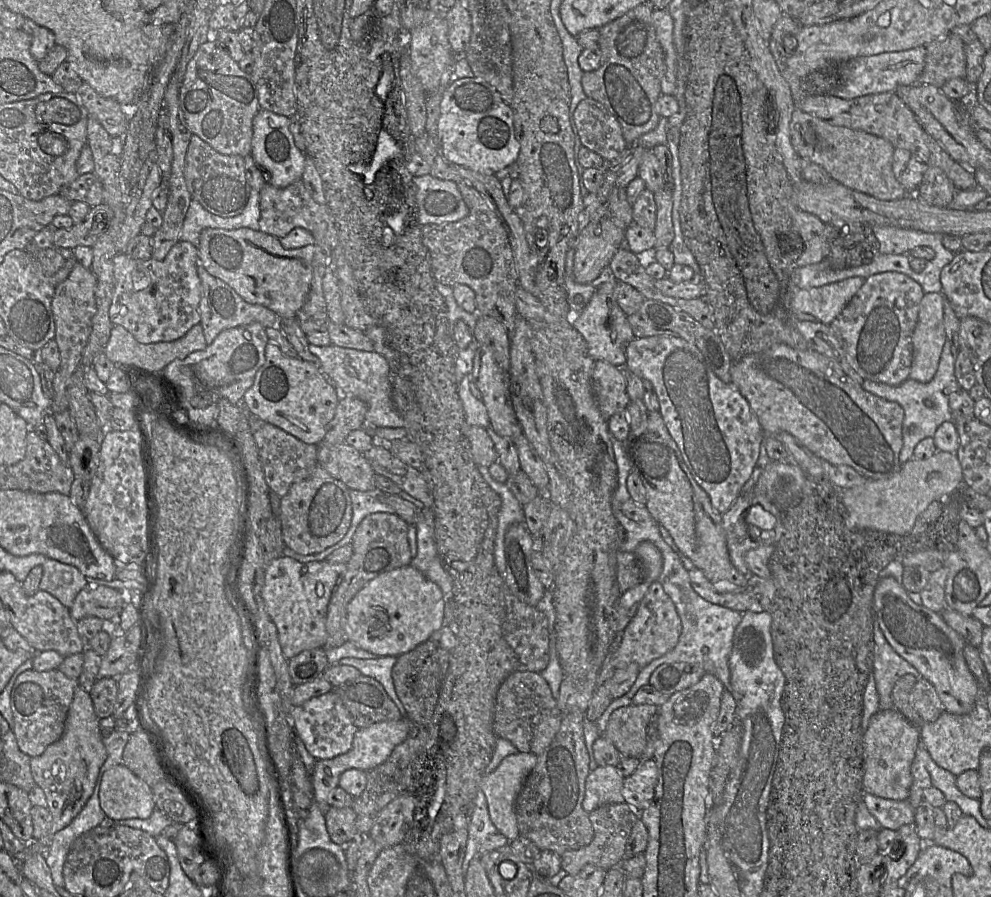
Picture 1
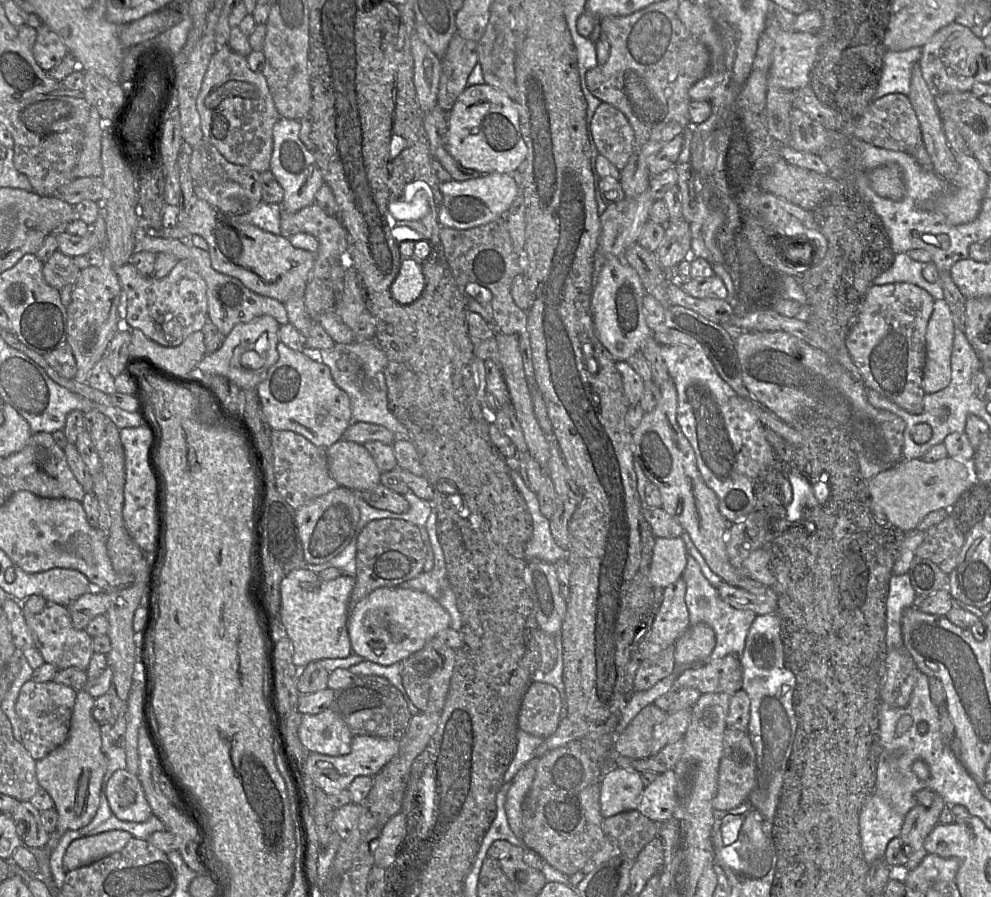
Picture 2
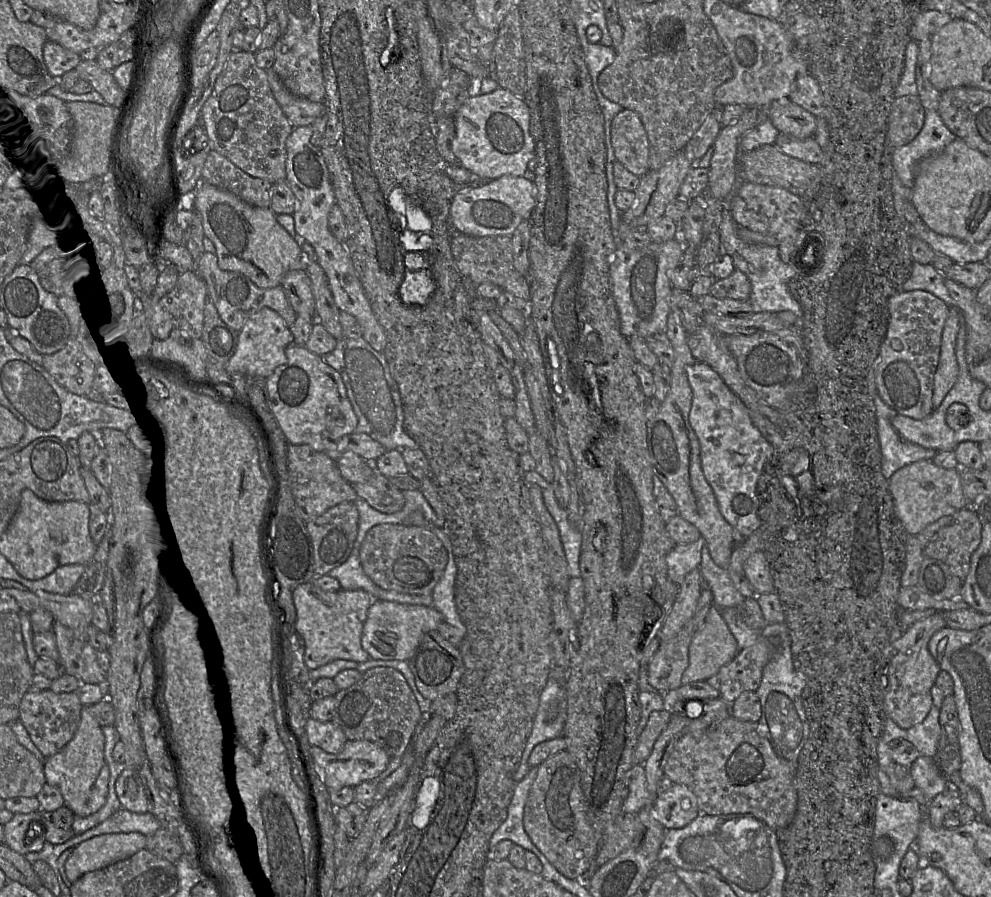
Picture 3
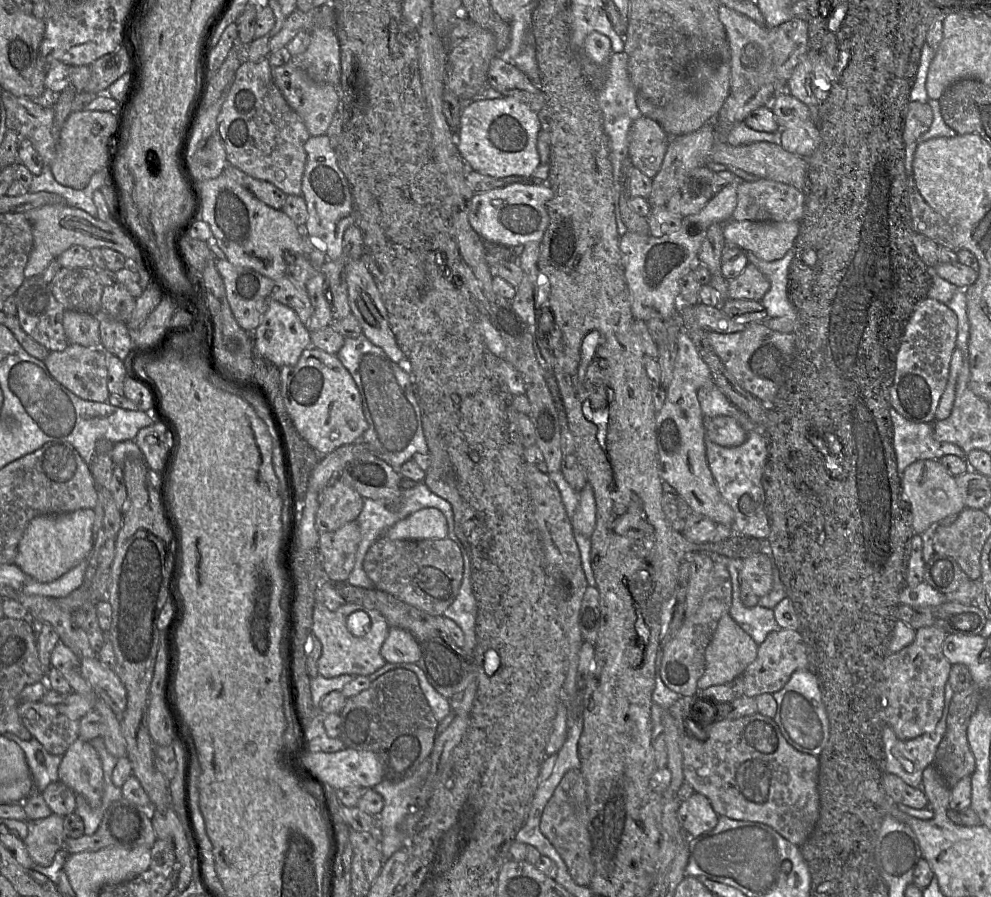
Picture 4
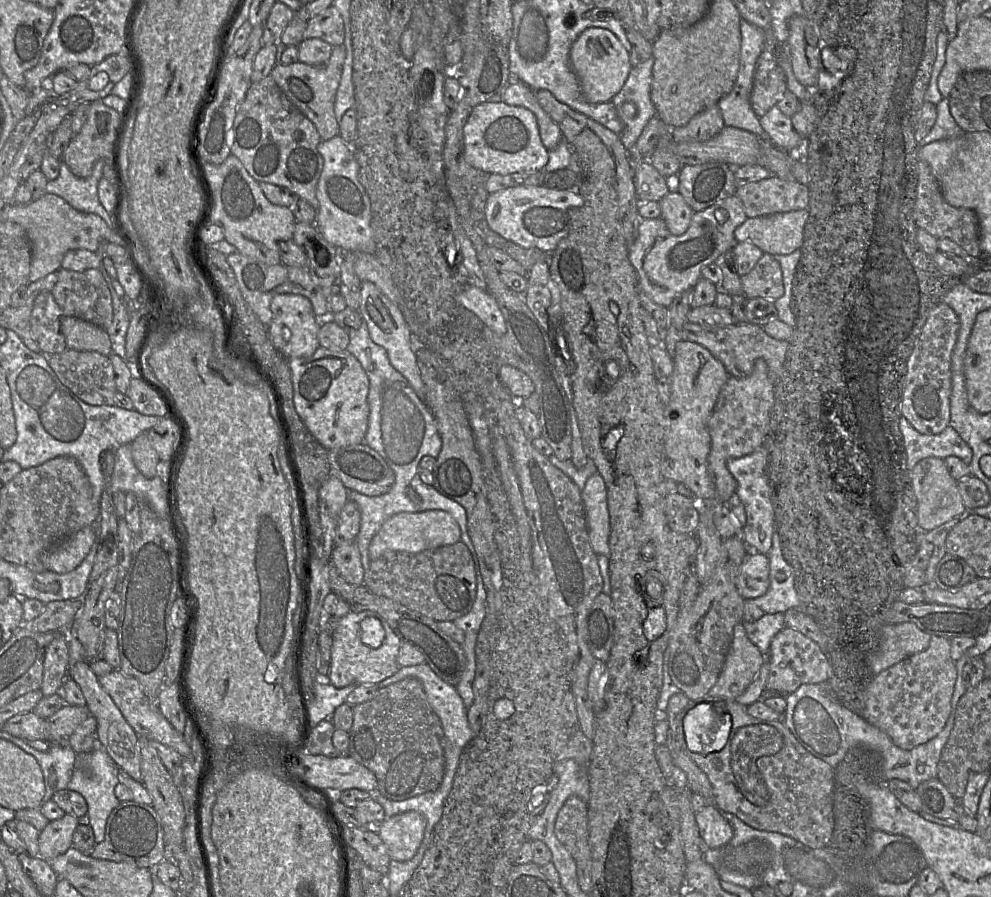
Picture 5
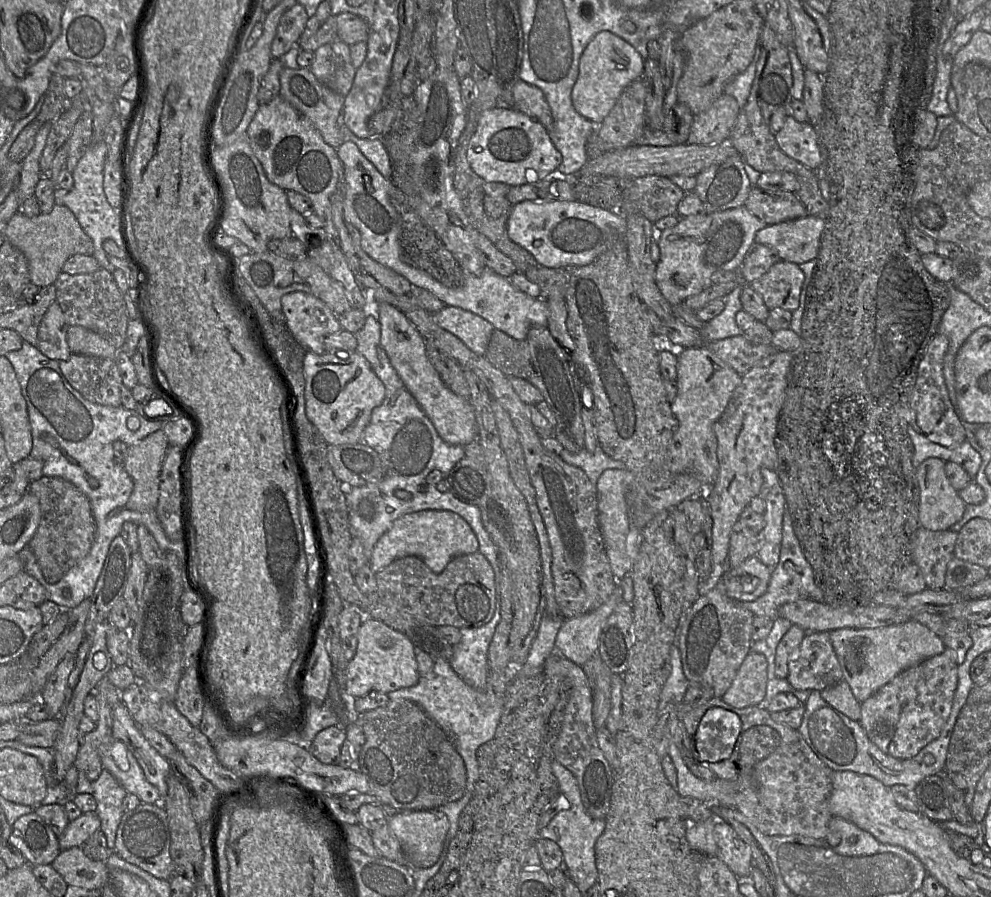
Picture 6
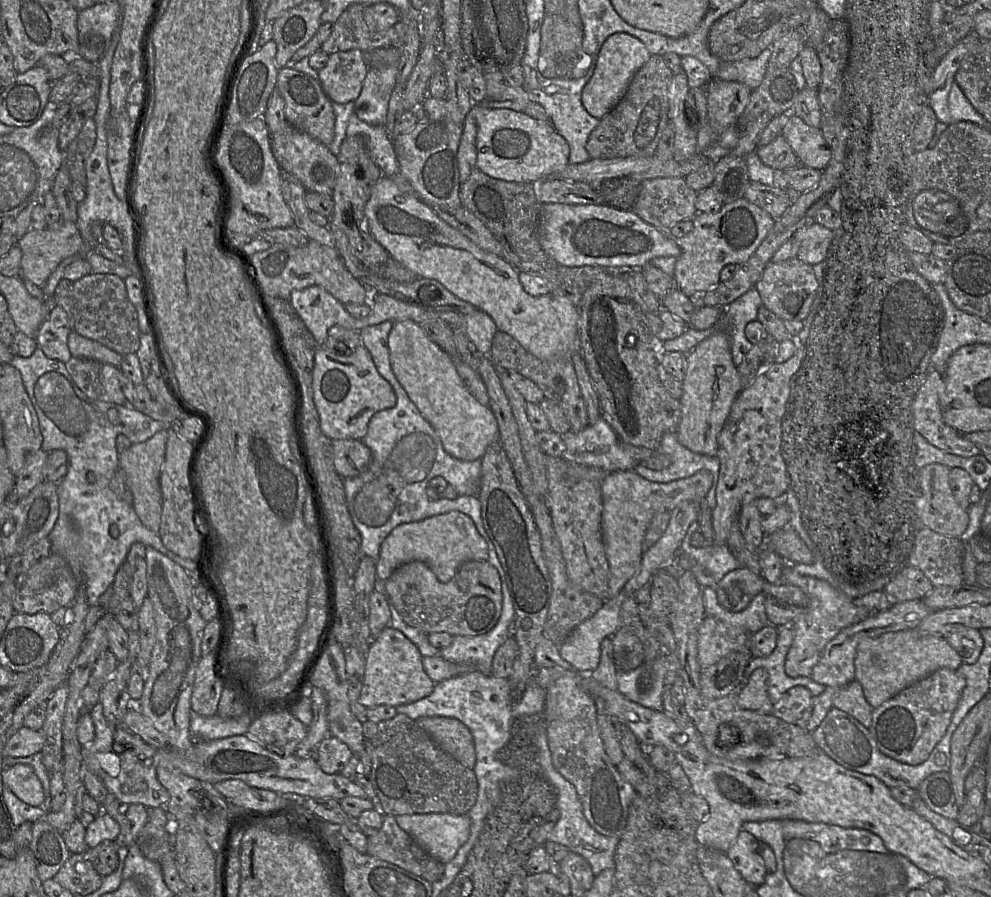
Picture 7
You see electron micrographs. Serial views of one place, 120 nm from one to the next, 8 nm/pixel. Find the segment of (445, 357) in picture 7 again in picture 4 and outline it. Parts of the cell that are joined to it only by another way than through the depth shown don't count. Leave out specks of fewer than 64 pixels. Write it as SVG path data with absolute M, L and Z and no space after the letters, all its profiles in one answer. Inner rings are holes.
M353 260L346 264L344 274L351 315L359 322L362 329L362 335L365 335L372 344L381 348L391 361L400 365L407 371L407 362L403 352L398 347L395 336L391 330L387 310L381 298L381 294L367 267L362 260Z

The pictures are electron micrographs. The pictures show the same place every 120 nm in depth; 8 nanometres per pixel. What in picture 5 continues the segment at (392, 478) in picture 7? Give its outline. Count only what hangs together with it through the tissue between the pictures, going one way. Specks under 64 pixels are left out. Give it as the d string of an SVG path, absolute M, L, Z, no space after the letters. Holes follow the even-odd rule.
M365 323L350 334L347 352L360 362L369 378L369 425L364 443L375 450L394 473L394 484L391 489L380 496L366 496L355 491L349 491L349 499L354 501L360 510L360 529L356 538L361 564L365 572L369 570L369 546L371 540L381 526L391 517L399 513L416 513L428 510L442 510L449 513L458 523L461 530L461 542L473 555L476 573L478 556L473 542L468 535L466 510L457 502L439 493L433 486L422 482L417 475L420 461L424 456L436 459L442 447L433 414L418 397L407 379L390 363L387 351L375 344Z

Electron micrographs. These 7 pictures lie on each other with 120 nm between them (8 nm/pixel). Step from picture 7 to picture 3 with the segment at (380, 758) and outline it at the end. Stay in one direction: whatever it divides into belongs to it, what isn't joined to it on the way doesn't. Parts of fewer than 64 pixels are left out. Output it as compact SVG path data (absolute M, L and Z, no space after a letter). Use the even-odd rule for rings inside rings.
M388 667L364 672L358 682L333 696L334 719L347 740L368 740L385 750L390 758L402 757L423 715L404 676Z

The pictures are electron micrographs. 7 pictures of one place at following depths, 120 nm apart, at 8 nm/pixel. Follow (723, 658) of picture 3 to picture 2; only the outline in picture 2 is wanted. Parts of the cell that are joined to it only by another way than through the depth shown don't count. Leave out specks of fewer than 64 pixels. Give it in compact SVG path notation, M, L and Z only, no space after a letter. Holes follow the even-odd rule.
M706 623L690 626L675 642L675 675L686 668L705 662L716 644L714 630Z

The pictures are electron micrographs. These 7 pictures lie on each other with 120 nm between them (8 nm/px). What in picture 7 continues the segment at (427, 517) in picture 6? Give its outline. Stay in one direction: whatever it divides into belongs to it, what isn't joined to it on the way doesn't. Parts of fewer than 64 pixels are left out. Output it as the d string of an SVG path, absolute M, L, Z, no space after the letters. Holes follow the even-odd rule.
M452 511L394 528L380 546L376 577L386 581L400 565L419 561L426 564L441 583L447 583L463 563L487 560L487 543L479 535L471 518Z

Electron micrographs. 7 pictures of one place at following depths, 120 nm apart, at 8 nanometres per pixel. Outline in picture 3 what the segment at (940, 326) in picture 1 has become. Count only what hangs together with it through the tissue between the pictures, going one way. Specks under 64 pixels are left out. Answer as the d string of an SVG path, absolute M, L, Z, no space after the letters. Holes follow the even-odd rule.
M950 307L950 314L945 322L940 359L934 375L933 407L937 409L947 393L955 385L959 366L956 357L957 333L959 331L959 313L955 307Z

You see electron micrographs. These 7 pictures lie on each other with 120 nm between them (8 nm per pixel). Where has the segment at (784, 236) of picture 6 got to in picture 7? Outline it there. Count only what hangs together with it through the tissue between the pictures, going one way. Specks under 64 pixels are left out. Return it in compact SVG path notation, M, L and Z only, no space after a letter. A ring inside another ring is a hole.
M815 221L807 222L791 238L798 246L796 258L812 266L823 262L833 238L830 229Z

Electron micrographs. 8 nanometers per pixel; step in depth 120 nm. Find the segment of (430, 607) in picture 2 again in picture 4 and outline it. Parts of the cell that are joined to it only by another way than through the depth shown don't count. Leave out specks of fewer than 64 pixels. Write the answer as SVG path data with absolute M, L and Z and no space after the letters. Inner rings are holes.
M395 627L389 628L380 652L388 663L417 663L420 657L420 649L413 636Z

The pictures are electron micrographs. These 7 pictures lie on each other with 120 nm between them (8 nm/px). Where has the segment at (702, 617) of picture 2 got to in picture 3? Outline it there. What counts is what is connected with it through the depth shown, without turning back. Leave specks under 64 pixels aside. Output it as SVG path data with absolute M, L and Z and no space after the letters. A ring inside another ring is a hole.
M747 597L738 607L718 607L737 641L739 650L754 644L767 624L755 597Z

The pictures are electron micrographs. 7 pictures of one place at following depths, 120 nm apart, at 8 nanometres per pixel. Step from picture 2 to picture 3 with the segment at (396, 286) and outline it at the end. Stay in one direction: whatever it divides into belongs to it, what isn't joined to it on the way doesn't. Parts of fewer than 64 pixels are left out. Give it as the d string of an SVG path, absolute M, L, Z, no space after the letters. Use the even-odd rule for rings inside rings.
M430 267L407 270L399 287L399 296L406 306L424 306L435 290Z

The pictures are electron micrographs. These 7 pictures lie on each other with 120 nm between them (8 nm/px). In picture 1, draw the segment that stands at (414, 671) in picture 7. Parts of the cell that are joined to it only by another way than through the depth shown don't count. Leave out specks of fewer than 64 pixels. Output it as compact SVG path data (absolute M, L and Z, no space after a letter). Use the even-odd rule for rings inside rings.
M281 556L265 571L262 599L265 610L277 627L278 639L286 659L304 650L323 648L326 638L326 615L331 595L346 572L346 564L325 560L302 563Z

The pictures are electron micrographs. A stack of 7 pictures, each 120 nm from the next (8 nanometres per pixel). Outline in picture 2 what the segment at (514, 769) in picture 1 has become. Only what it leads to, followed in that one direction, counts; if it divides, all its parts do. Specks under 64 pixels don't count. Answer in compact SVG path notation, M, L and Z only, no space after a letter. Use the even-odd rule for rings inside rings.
M534 758L518 771L511 782L506 783L505 812L511 830L520 839L523 839L522 806L531 788L537 763L538 758Z

